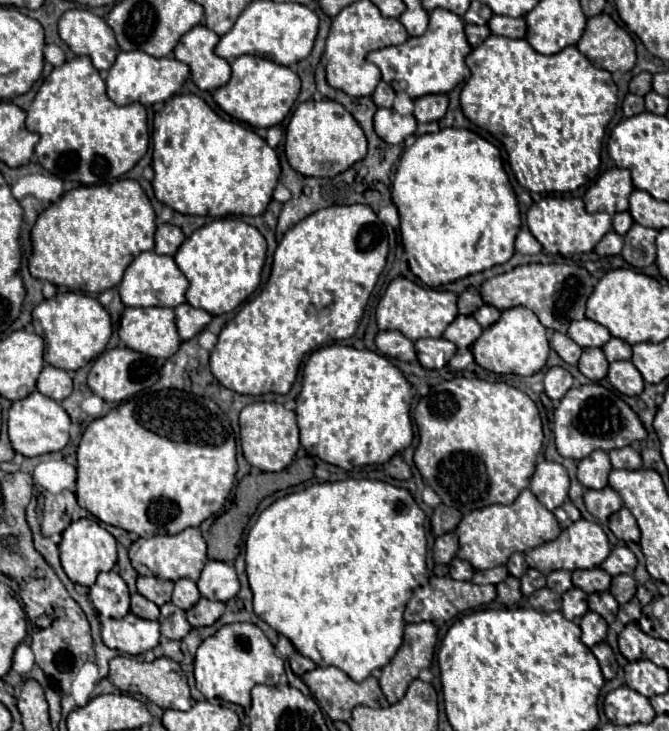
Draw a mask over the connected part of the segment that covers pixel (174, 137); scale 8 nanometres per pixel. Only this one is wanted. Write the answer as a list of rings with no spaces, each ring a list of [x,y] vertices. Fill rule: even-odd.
[[[174,95],[166,101],[164,109],[154,115],[152,131],[152,169],[154,169],[154,195],[164,205],[182,215],[262,215],[272,199],[272,191],[278,183],[280,163],[272,147],[258,137],[252,129],[222,119],[196,95]]]

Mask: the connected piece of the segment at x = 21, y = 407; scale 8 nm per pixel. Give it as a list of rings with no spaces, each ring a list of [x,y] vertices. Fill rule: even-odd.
[[[34,391],[28,397],[12,403],[8,411],[8,437],[14,451],[22,453],[24,457],[36,457],[42,453],[62,451],[70,439],[70,417],[60,407],[58,401],[48,399],[42,393]]]

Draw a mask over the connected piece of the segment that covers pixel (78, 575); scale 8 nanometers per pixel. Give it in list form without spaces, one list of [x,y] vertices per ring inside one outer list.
[[[90,519],[74,521],[62,533],[62,541],[58,549],[60,549],[62,569],[66,571],[70,581],[86,585],[86,587],[90,587],[96,581],[98,573],[110,571],[116,565],[116,539],[104,527],[100,527],[96,521],[90,521]]]

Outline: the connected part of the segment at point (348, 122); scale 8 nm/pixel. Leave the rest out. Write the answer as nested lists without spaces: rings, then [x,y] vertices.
[[[304,101],[286,129],[286,159],[294,171],[310,177],[334,177],[366,155],[366,137],[354,117],[336,101]]]

